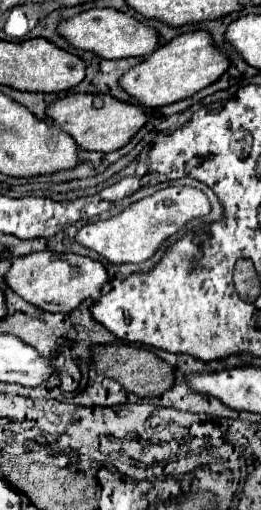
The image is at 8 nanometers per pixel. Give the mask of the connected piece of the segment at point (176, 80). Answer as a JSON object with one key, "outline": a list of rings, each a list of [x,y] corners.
{"outline":[[[195,30],[179,34],[165,46],[159,46],[153,54],[145,56],[143,62],[133,66],[119,78],[119,86],[129,96],[133,96],[141,106],[159,108],[185,100],[195,92],[203,90],[205,86],[213,84],[227,70],[227,66],[229,66],[227,56],[213,46],[209,34]]]}

